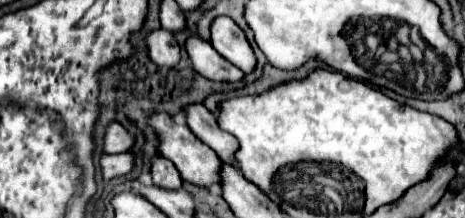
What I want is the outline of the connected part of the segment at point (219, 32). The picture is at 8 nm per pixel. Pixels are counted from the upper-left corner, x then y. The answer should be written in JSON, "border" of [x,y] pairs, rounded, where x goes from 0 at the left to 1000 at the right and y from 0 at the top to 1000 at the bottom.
{"border":[[[465,78],[452,115],[452,151],[456,151],[456,179],[452,179],[456,216],[482,271],[490,271],[525,335],[538,335],[546,317],[551,298],[546,234],[529,188],[525,142],[495,78]]]}

